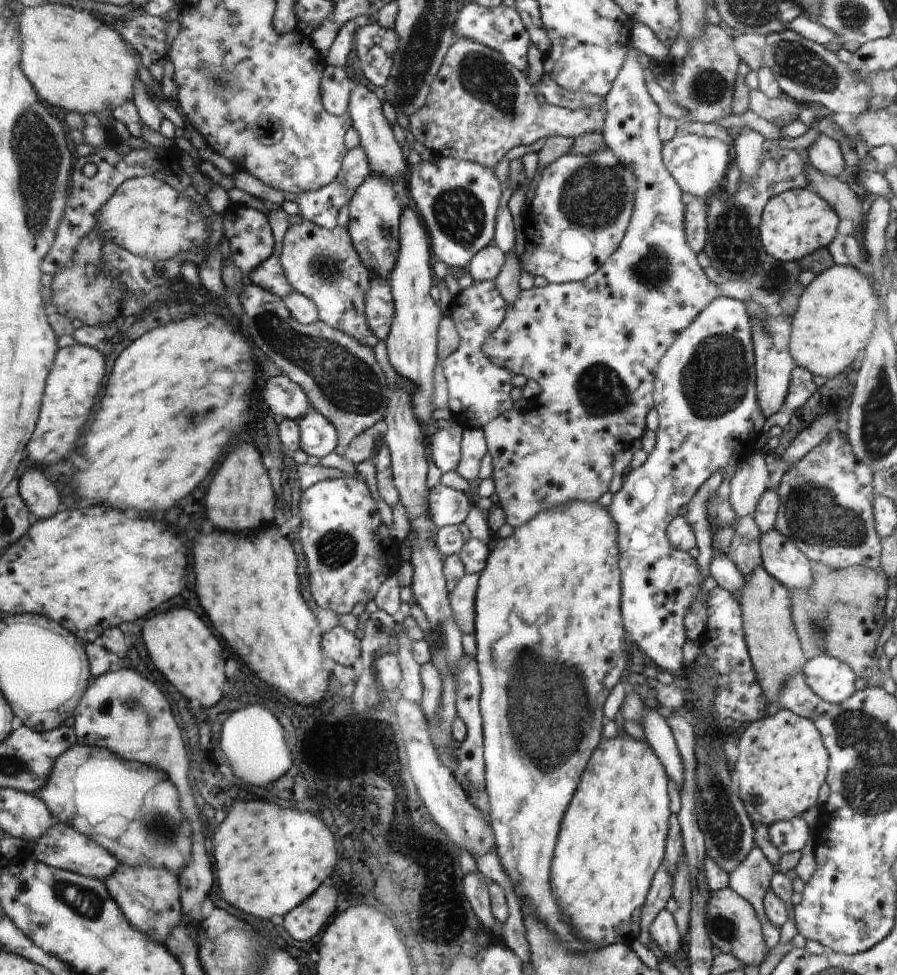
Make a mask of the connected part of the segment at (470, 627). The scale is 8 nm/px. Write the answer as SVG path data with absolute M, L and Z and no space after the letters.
M468 574L458 581L451 592L454 618L462 633L476 632L476 596L480 574Z

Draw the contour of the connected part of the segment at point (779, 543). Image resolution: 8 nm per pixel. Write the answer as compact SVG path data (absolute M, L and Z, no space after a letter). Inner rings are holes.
M775 528L760 535L759 547L762 565L785 587L807 589L813 583L810 560Z

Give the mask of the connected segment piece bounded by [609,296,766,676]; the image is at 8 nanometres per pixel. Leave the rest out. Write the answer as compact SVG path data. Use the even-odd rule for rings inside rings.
M718 296L688 329L677 336L670 350L666 350L662 366L657 366L658 386L654 386L653 392L653 402L658 402L656 412L659 416L654 450L644 464L627 470L622 488L614 493L609 505L620 538L621 610L626 632L649 663L677 676L683 676L685 672L682 644L687 640L682 616L690 608L692 596L700 586L700 572L688 552L673 547L664 530L668 530L672 518L694 498L698 488L712 474L724 470L723 475L728 475L738 462L746 461L749 455L757 452L756 442L766 418L760 410L755 385L757 376L750 319L742 301Z

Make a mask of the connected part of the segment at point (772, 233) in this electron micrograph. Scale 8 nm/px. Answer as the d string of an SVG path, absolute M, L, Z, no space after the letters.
M808 187L790 189L773 196L761 217L760 235L765 251L776 261L797 262L818 249L827 248L836 237L837 211Z

